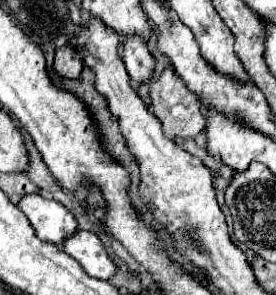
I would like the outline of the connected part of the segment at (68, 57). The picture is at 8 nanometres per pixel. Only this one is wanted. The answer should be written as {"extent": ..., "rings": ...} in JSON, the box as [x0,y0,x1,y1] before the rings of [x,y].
{"extent":[55,44,83,78],"rings":[[[63,44],[61,48],[57,48],[57,52],[55,52],[55,72],[59,76],[79,78],[81,70],[83,70],[83,58],[81,58],[79,50],[75,50],[75,46]]]}

